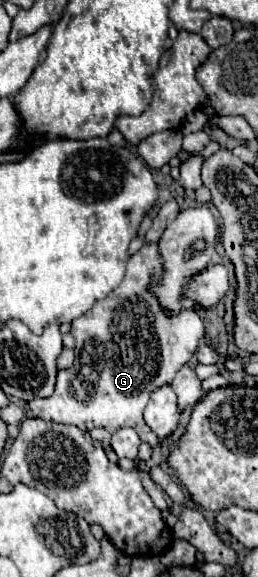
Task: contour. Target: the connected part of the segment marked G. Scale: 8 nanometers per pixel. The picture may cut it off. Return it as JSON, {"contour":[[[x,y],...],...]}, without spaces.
{"contour":[[[145,244],[137,254],[133,254],[125,268],[123,282],[99,304],[93,306],[91,312],[79,316],[71,322],[71,334],[75,338],[75,364],[69,370],[57,374],[55,392],[47,398],[35,398],[29,402],[29,408],[37,418],[53,420],[61,424],[75,424],[81,430],[91,428],[105,428],[107,432],[117,432],[119,428],[135,428],[139,438],[153,448],[157,446],[159,438],[151,432],[151,428],[143,420],[143,408],[147,404],[147,396],[151,396],[151,388],[159,384],[171,382],[177,370],[189,362],[193,352],[197,350],[199,340],[203,338],[203,322],[199,316],[191,316],[193,312],[181,312],[173,316],[171,312],[163,310],[155,296],[147,292],[147,284],[157,280],[163,272],[163,260],[159,256],[157,244]]]}

